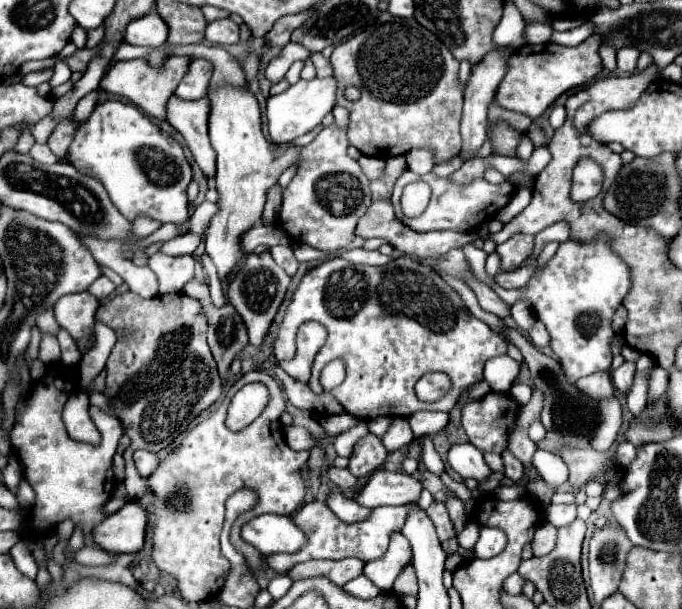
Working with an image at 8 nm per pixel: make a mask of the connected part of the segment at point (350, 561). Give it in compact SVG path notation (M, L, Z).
M342 558L342 560L310 560L296 564L288 574L292 580L302 580L302 578L314 578L314 576L326 576L334 584L342 586L348 580L356 578L364 570L364 562L358 558Z

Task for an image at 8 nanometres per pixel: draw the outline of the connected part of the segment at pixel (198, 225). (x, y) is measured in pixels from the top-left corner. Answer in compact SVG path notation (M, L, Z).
M202 202L198 208L196 208L196 212L190 216L190 232L194 232L196 236L202 236L204 238L204 234L206 234L206 230L208 230L208 224L210 224L210 220L212 220L212 216L218 212L218 204L214 204L214 202Z

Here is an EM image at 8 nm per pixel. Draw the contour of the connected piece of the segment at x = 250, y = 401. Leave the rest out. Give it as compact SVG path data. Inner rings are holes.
M246 384L230 402L226 426L234 432L246 428L254 418L258 418L268 406L270 394L264 384Z

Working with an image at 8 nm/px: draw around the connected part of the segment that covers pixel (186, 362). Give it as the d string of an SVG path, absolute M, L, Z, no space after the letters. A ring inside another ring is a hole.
M134 292L120 294L110 302L102 304L96 316L106 322L110 328L134 328L126 340L116 342L112 354L106 362L106 398L110 406L116 410L118 418L124 424L124 432L132 438L130 448L124 452L126 458L126 478L124 486L128 490L130 500L140 500L150 492L146 478L142 478L132 462L132 452L138 448L146 448L152 452L160 452L170 446L188 426L200 416L206 408L218 402L222 394L222 380L218 376L212 352L206 344L206 318L200 314L200 304L186 294L160 294L156 298L144 300Z

